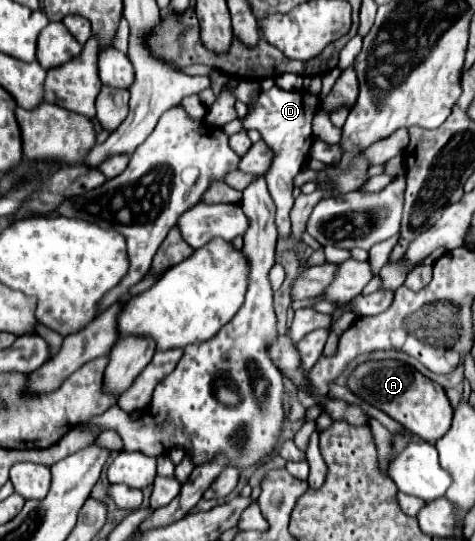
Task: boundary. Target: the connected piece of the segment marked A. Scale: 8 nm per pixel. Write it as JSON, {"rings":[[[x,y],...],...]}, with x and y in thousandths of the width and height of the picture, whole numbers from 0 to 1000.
{"rings":[[[811,664],[756,671],[731,693],[731,715],[760,741],[802,756],[823,774],[840,778],[857,797],[882,804],[891,815],[916,819],[949,789],[954,752],[937,730],[937,719],[848,667]]]}

